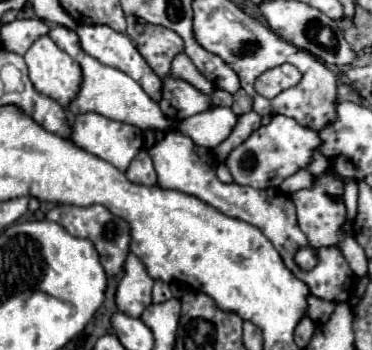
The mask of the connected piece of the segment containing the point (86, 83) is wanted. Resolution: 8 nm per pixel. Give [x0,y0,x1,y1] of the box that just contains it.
[49,26,173,132]

